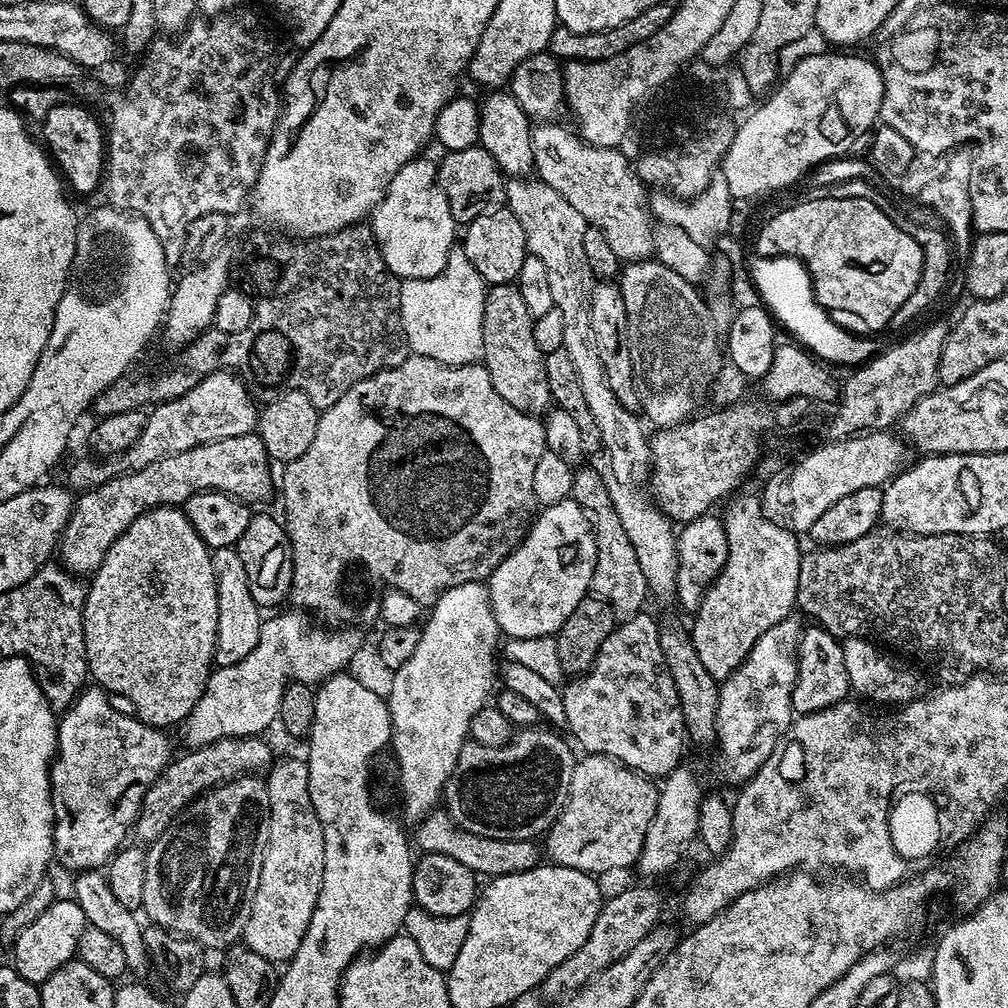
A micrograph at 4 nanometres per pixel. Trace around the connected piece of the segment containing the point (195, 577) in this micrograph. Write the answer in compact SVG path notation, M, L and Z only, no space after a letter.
M179 507L155 508L142 514L134 522L130 522L128 529L110 546L106 558L100 563L100 567L96 569L91 580L87 585L84 598L84 641L86 642L86 658L91 679L113 697L121 696L122 699L129 700L133 708L131 711L143 724L149 724L151 728L161 730L171 729L171 724L183 725L190 710L194 710L198 698L202 698L202 694L206 690L208 673L214 667L213 656L215 654L216 627L218 626L218 590L214 578L211 551L204 545L202 538L198 538L194 526L190 526L190 522Z

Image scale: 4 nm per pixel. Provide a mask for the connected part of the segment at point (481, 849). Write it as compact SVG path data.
M437 810L431 812L425 820L419 821L415 825L416 840L414 836L414 844L421 853L442 854L455 861L462 863L480 878L491 878L493 876L505 876L506 874L518 874L525 872L531 868L537 867L542 860L542 852L536 849L537 841L530 840L503 840L502 838L482 838L482 834L470 834L470 830L466 830L462 826L458 826L458 822L454 822L454 818L447 810Z

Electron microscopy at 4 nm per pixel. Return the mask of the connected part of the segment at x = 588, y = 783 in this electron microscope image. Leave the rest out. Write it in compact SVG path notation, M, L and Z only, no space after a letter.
M581 755L570 778L568 801L546 833L547 859L593 874L611 868L631 869L642 854L646 830L650 830L659 797L657 785L633 768L626 768L609 756Z

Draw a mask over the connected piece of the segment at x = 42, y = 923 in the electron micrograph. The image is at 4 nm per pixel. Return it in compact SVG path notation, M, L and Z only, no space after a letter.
M57 898L49 908L42 910L42 914L38 914L38 918L34 918L34 922L30 922L30 926L26 926L26 930L22 930L22 934L14 941L13 948L16 949L12 952L10 964L22 978L26 978L26 982L37 986L44 984L46 978L54 974L54 970L70 963L76 956L78 938L82 938L86 921L82 906L78 906L75 899L67 899Z

